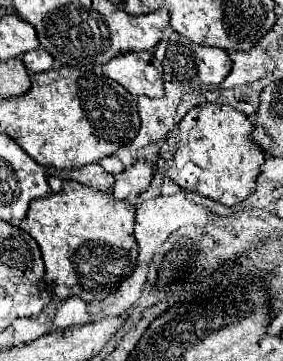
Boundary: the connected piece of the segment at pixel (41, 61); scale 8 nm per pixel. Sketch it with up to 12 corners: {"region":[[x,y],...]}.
{"region":[[42,49],[24,53],[30,73],[48,71],[52,57]]}

